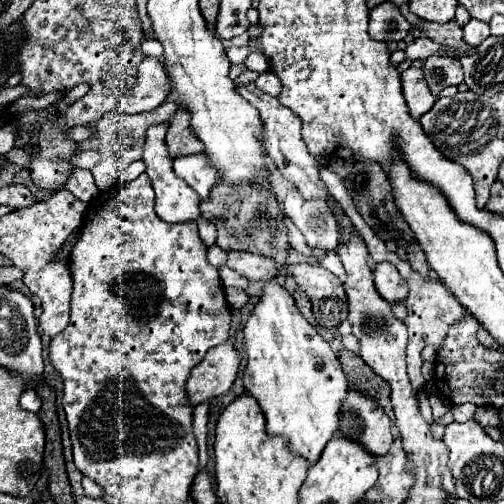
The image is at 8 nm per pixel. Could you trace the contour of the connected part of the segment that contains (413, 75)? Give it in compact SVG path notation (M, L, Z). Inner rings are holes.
M407 68L401 74L401 84L403 84L405 102L409 106L409 114L415 120L431 110L435 98L431 96L431 92L427 88L427 82L423 78L423 70L421 68Z

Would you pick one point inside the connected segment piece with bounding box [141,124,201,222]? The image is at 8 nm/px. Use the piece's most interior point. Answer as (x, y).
(174, 201)

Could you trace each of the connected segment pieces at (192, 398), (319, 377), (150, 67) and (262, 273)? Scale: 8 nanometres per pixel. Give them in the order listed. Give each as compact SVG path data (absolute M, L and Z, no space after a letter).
M225 342L211 348L205 358L191 370L191 376L185 384L189 402L197 406L225 394L237 376L239 362L241 358L235 352L233 344Z
M277 276L263 282L261 298L243 328L247 366L243 370L245 390L259 402L269 434L289 438L293 452L315 462L339 426L337 412L345 398L347 378L339 358L321 334L301 316L289 290Z
M147 56L139 64L139 74L137 74L137 84L133 86L131 96L123 96L117 104L117 110L121 114L141 114L157 108L161 102L167 98L167 74L163 64Z
M227 252L227 266L233 268L235 272L239 272L241 276L245 276L247 280L265 280L269 276L273 276L273 272L277 272L277 266L271 258L265 256L257 256L251 252Z

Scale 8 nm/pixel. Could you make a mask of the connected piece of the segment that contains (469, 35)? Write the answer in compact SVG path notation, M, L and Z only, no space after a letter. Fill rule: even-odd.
M469 20L469 24L463 26L463 32L465 32L465 40L471 46L479 46L489 36L489 24L481 20Z

